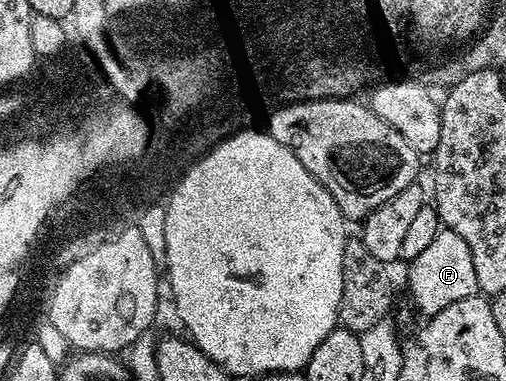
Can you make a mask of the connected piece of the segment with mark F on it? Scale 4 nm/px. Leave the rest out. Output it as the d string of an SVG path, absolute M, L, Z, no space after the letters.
M441 228L434 241L407 263L408 294L412 302L424 313L431 316L450 308L458 300L475 298L478 294L478 276L474 276L474 259L470 256L470 247L458 232Z

